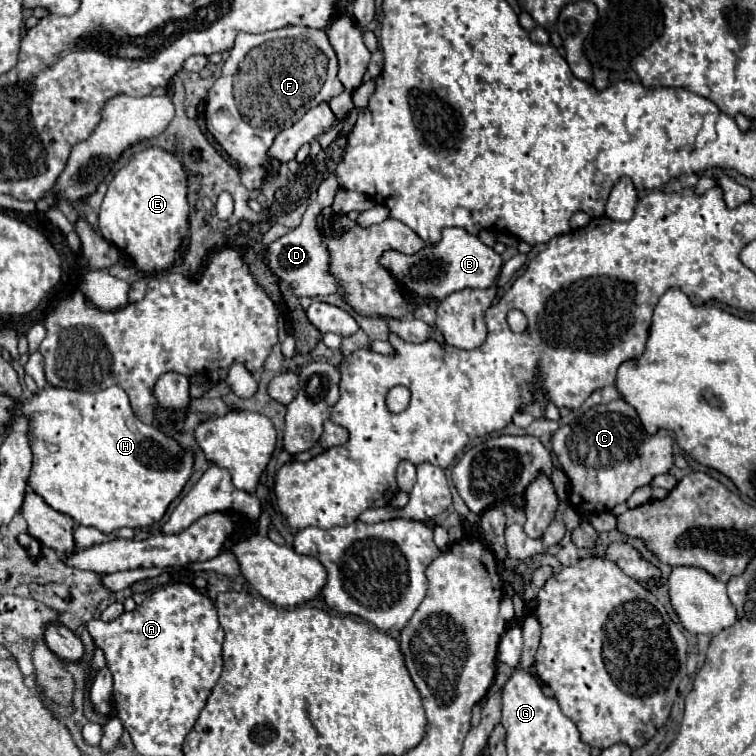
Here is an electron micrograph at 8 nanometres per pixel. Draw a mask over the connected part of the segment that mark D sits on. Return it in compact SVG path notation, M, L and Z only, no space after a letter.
M331 173L321 183L321 187L317 191L317 199L305 211L301 225L297 229L289 231L287 235L279 237L277 241L273 241L267 247L265 255L263 255L263 261L269 267L269 271L277 279L285 281L291 287L291 291L293 291L295 297L323 297L323 295L329 295L329 293L337 293L339 291L339 285L337 285L335 277L329 273L329 255L327 255L327 249L321 243L321 233L319 233L317 223L315 223L315 217L319 217L321 209L323 207L329 207L333 203L333 197L335 197L335 191L337 189L339 189L339 185L335 181L335 175Z

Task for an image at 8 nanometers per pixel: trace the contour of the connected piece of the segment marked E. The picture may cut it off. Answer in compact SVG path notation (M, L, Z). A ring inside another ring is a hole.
M147 147L131 155L129 165L121 167L109 181L107 193L99 211L101 235L127 253L137 269L161 271L167 269L189 229L187 177L179 159L161 147Z

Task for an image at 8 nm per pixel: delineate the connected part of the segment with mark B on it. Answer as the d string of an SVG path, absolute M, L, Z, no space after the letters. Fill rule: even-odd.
M447 227L443 229L439 243L427 245L413 255L403 255L399 251L385 251L379 257L379 263L385 263L385 267L393 273L393 279L397 281L401 293L413 295L417 303L427 303L437 307L445 297L449 297L455 291L463 291L469 287L471 289L491 287L501 269L501 255L497 255L491 247L481 243L477 235L471 235L469 231L459 227ZM429 261L445 263L445 269L433 279L423 277L423 273L429 269Z

